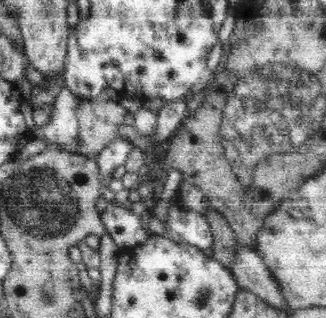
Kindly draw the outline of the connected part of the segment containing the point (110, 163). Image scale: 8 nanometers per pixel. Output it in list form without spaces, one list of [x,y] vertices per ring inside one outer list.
[[[117,136],[111,144],[103,148],[98,154],[97,167],[99,167],[99,196],[107,201],[115,198],[115,193],[109,188],[110,176],[121,164],[125,164],[134,146],[125,138]]]

